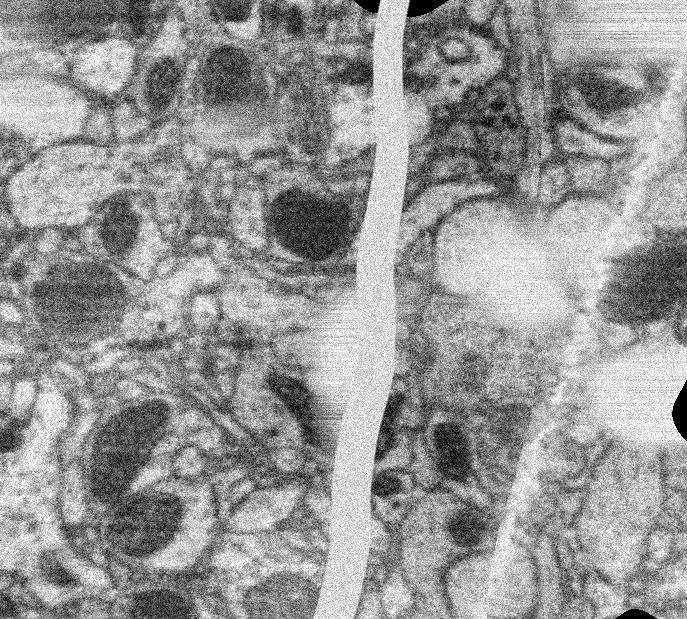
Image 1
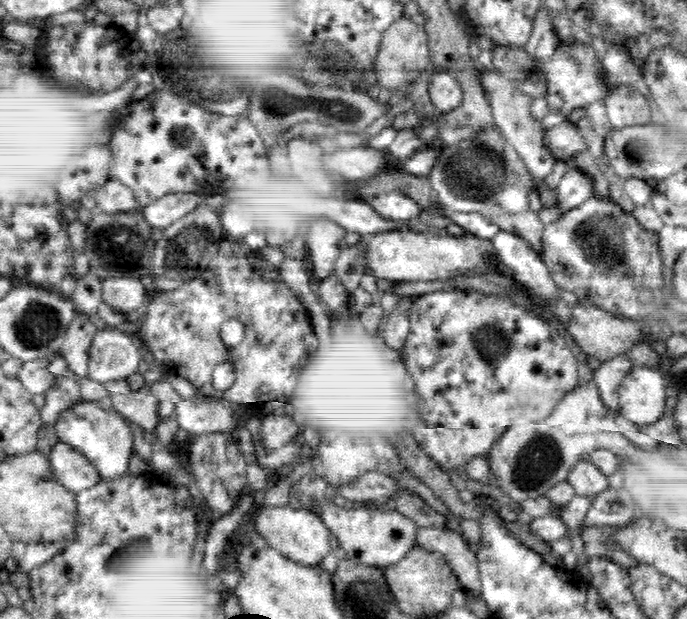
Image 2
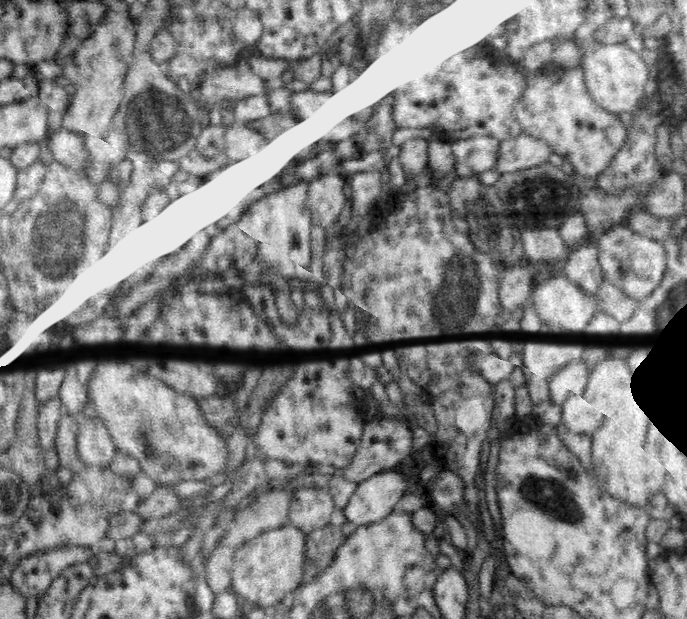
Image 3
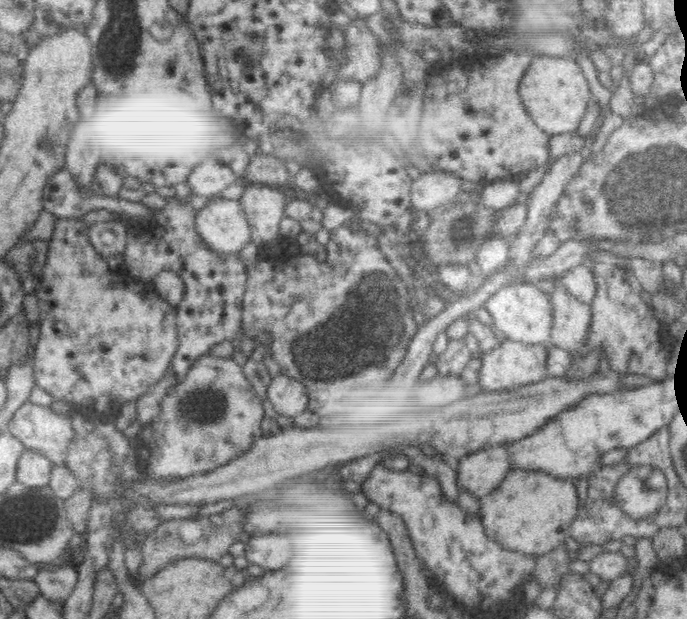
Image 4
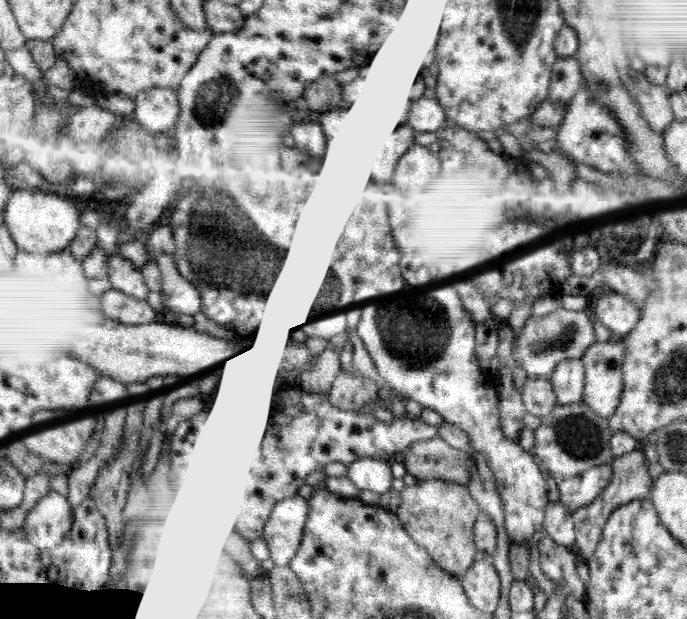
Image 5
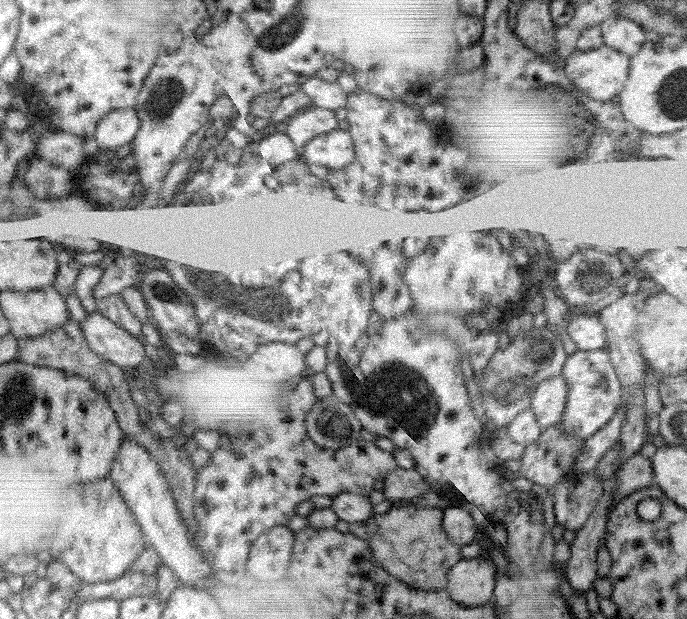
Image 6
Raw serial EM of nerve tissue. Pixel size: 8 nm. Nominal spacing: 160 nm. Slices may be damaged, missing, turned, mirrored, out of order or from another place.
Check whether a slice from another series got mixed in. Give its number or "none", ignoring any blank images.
1

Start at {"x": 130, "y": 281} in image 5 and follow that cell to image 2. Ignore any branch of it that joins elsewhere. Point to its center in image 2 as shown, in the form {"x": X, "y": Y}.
{"x": 138, "y": 406}

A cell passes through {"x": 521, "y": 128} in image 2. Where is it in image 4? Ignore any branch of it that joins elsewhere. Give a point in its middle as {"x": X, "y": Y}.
{"x": 46, "y": 116}

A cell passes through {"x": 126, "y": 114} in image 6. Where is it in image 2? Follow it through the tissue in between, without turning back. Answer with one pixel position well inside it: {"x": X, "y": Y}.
{"x": 110, "y": 198}

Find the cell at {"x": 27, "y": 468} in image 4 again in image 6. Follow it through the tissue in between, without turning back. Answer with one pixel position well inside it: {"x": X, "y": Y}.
{"x": 548, "y": 398}

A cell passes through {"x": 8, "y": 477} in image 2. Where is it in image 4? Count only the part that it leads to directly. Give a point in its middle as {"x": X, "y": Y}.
{"x": 532, "y": 511}

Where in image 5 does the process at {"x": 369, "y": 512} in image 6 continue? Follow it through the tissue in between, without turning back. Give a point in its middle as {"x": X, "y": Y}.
{"x": 365, "y": 474}

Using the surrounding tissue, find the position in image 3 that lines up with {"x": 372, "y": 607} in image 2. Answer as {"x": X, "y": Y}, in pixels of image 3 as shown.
{"x": 314, "y": 578}

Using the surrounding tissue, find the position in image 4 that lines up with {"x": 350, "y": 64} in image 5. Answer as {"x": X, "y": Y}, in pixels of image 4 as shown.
{"x": 250, "y": 130}

